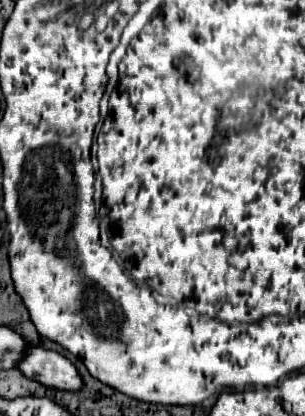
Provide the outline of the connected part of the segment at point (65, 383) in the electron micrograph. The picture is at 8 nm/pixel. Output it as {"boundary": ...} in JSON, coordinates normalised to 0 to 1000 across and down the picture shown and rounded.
{"boundary":[[[102,832],[56,885],[89,909],[187,938],[259,942],[259,933],[272,933],[272,909],[259,904],[246,875],[233,875],[233,865],[193,846],[154,841],[141,832]]]}

